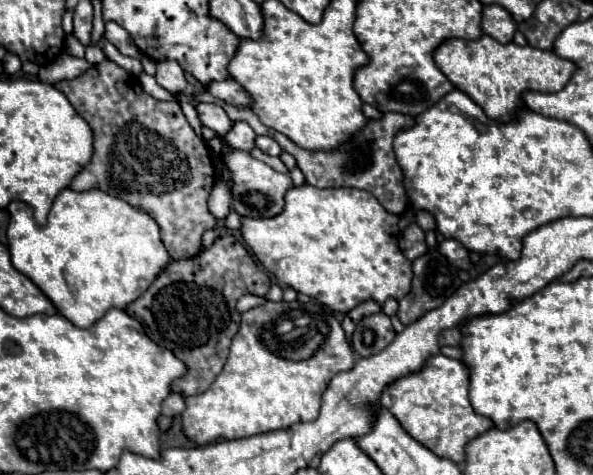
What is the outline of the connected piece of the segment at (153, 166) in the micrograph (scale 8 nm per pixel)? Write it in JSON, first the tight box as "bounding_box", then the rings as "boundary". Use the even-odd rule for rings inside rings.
{"bounding_box":[55,59,215,259],"boundary":[[[103,59],[101,63],[89,67],[83,75],[71,81],[59,81],[55,89],[59,89],[69,99],[69,103],[89,123],[93,131],[93,157],[73,177],[71,189],[87,191],[89,187],[97,187],[113,197],[127,201],[139,211],[143,209],[149,217],[157,221],[161,229],[161,241],[173,259],[195,257],[201,251],[201,235],[215,225],[215,217],[211,217],[207,209],[215,169],[209,157],[209,149],[189,125],[181,105],[177,101],[153,99],[139,87],[139,79],[135,75],[127,73],[109,59]]]}

